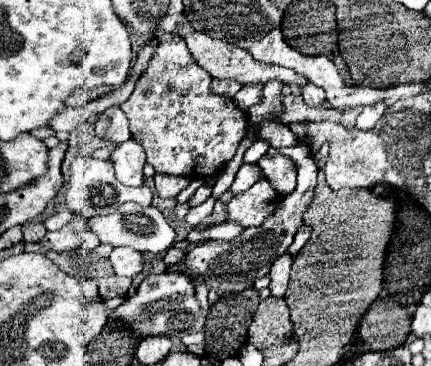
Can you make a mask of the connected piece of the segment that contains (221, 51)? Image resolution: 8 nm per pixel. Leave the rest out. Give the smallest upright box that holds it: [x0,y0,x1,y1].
[178,22,310,86]

